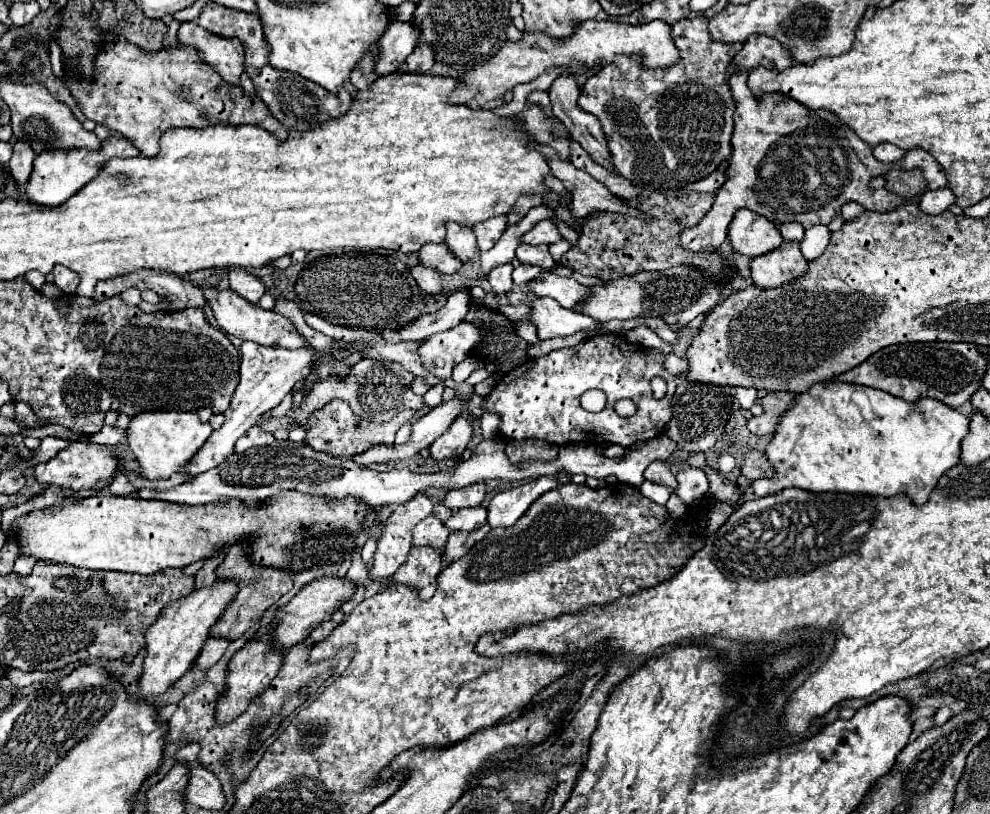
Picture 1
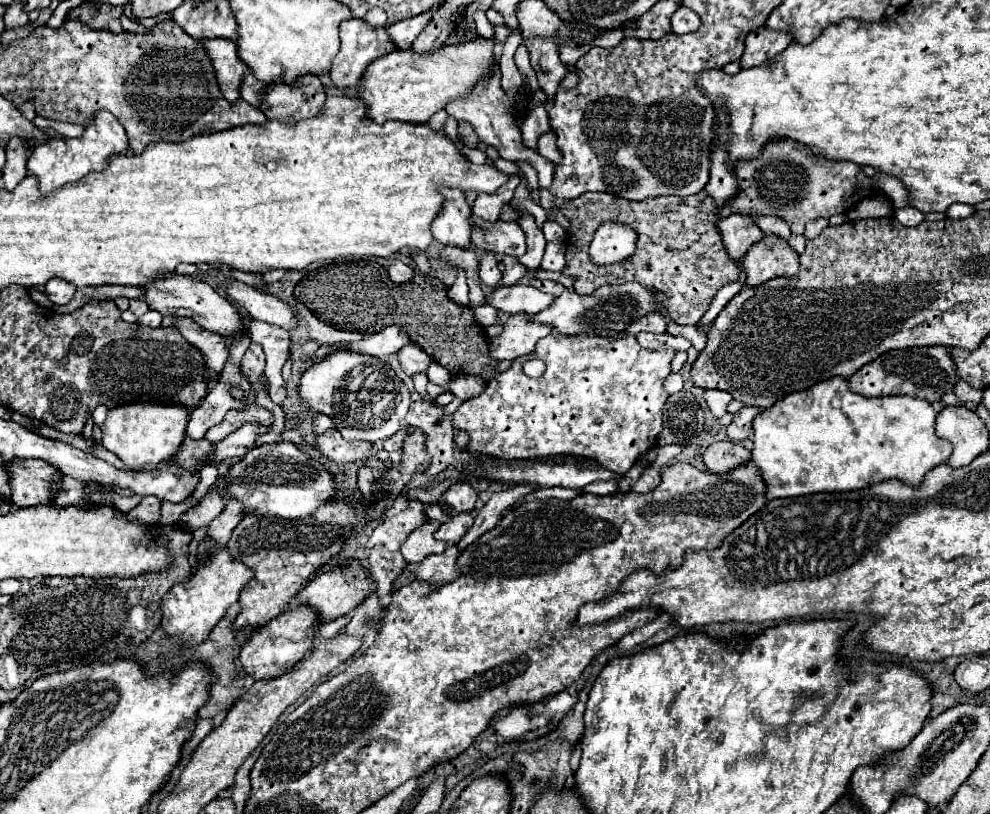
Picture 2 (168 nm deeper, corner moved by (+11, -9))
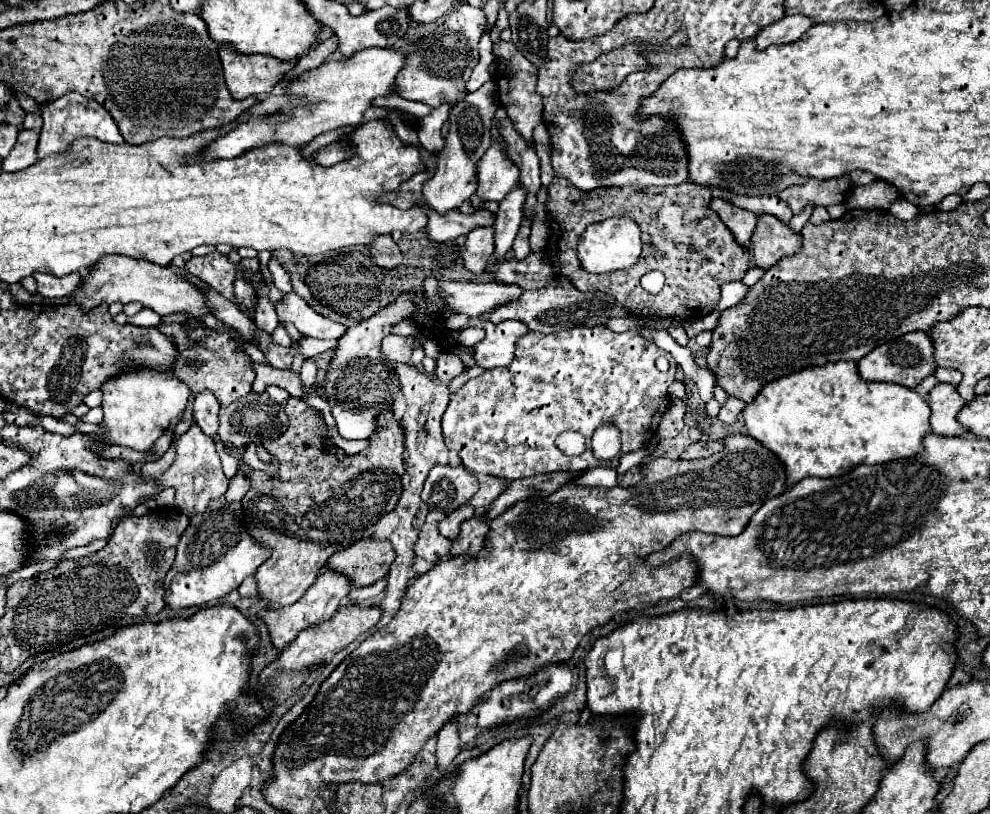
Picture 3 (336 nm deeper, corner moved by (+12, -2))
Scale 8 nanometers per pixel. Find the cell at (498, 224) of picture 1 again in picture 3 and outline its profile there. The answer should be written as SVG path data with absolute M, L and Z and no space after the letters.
M492 143L478 161L476 195L484 201L502 201L518 183L518 167L502 153L502 147Z

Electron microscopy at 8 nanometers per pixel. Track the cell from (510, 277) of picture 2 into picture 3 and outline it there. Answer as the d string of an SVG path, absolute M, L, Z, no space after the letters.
M522 219L520 231L518 231L518 235L516 235L516 239L514 239L514 247L512 247L514 259L522 261L522 259L526 259L526 257L530 255L530 243L528 243L528 237L530 237L530 221L528 221L528 219Z

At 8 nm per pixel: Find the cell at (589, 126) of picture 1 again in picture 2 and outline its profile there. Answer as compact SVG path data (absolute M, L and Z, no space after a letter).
M527 38L523 44L529 50L531 66L537 74L539 86L549 96L549 102L553 102L553 94L557 92L557 86L565 76L565 64L559 60L555 42L551 38Z

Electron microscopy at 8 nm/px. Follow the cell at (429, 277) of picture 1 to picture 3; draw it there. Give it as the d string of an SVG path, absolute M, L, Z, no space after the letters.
M390 235L376 237L376 241L370 245L370 251L372 251L372 261L382 269L394 269L404 261L404 255L400 253L398 245Z

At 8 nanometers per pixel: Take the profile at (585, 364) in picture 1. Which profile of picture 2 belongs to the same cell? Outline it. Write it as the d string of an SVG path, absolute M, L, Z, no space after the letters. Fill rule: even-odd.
M585 332L579 336L561 336L561 334L549 334L545 338L541 338L541 342L537 342L537 350L533 350L533 354L529 354L527 358L515 358L511 368L503 374L497 374L497 378L489 380L485 390L479 394L479 398L469 398L467 402L463 402L457 412L453 414L453 428L455 430L463 430L469 434L469 444L465 446L465 450L473 456L473 458L481 458L481 456L489 456L489 458L499 458L499 460L535 460L535 458L553 458L553 456L575 456L575 458L589 458L599 462L601 466L605 466L607 470L615 472L615 474L625 474L629 472L629 468L639 460L641 454L645 454L645 450L653 448L657 444L657 436L661 432L663 426L663 406L669 398L669 394L663 388L663 382L667 378L667 374L671 374L671 360L673 360L675 352L673 350L647 350L641 348L637 338L631 334L623 334L619 338L611 338L611 336L601 336L601 334L593 334L593 332ZM531 358L541 358L547 364L547 370L541 378L533 380L527 378L523 374L523 362L531 360Z

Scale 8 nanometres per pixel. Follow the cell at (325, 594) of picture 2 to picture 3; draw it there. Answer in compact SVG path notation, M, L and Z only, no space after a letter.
M362 539L328 559L328 569L350 579L354 587L368 587L384 579L392 565L394 551L386 541Z

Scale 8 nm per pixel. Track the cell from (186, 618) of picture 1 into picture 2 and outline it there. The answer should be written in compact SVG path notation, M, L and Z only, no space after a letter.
M209 534L197 546L197 570L191 572L191 578L183 584L173 586L167 596L161 600L163 620L161 626L169 636L181 636L189 644L203 642L213 626L225 616L227 608L239 600L243 586L253 580L253 570L247 570L245 564L237 562L227 546L217 546Z

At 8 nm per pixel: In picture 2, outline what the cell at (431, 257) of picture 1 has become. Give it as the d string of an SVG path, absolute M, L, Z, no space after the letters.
M445 246L441 252L443 262L451 264L451 266L461 266L467 272L467 280L469 286L473 288L473 306L481 306L483 302L483 292L481 292L481 284L479 284L479 258L473 250L457 250L457 246Z

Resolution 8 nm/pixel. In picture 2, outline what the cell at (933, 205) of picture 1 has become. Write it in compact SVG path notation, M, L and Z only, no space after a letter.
M905 206L905 208L899 208L895 210L895 218L903 224L903 226L917 226L925 220L925 214L921 214L917 208L913 206Z

